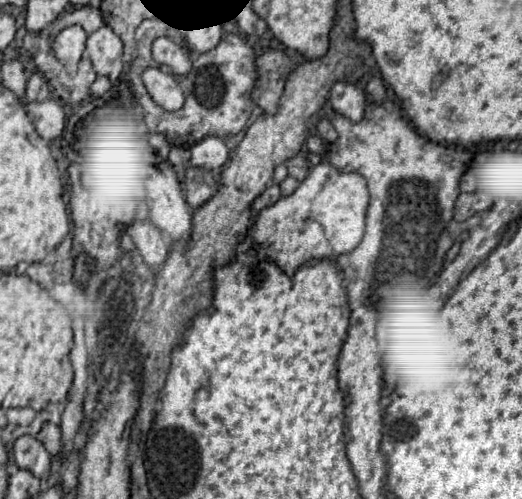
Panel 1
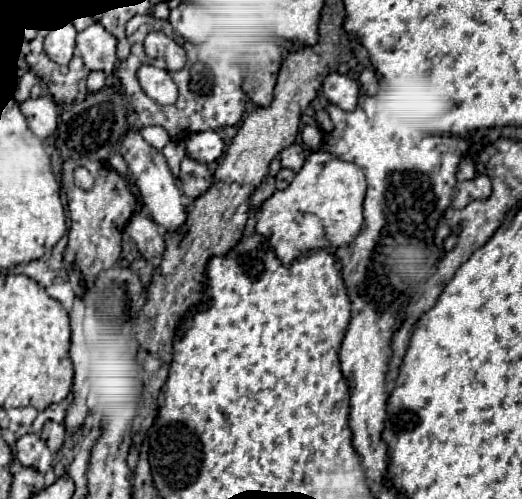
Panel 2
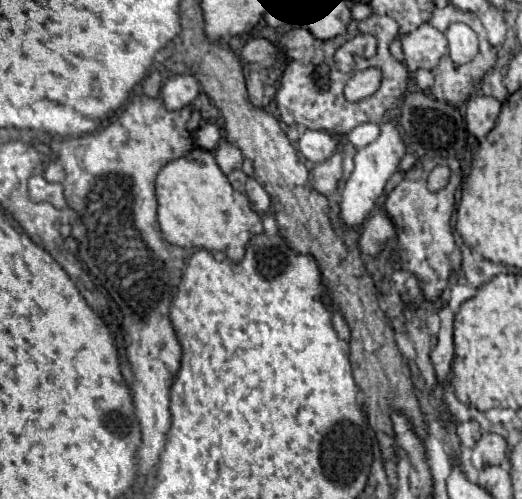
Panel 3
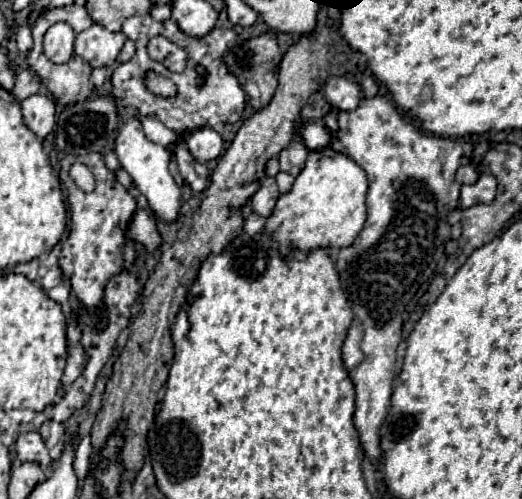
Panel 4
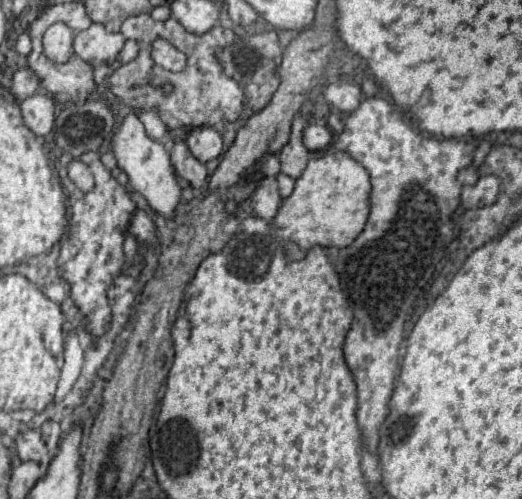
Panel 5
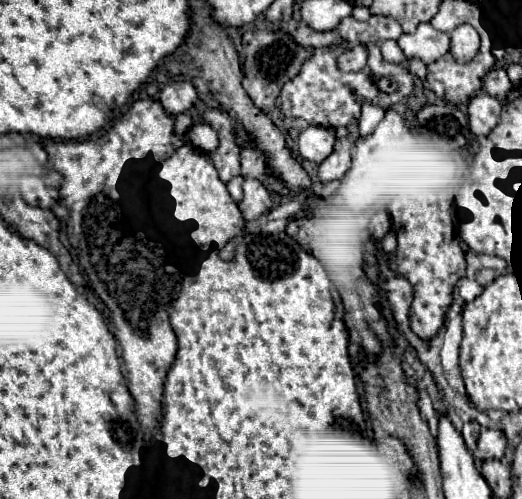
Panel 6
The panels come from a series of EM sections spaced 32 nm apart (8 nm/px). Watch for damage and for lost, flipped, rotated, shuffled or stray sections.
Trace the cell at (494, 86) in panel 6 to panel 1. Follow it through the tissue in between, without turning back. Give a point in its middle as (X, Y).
(37, 90)

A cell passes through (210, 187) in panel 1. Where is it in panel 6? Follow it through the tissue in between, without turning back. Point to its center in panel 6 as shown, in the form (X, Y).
(336, 165)

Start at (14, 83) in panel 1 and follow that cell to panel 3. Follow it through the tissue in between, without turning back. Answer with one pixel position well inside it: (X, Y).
(517, 78)

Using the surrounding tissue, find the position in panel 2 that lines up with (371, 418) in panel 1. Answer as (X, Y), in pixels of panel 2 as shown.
(374, 407)

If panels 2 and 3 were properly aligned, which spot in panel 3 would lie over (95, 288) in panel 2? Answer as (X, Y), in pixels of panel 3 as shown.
(426, 288)

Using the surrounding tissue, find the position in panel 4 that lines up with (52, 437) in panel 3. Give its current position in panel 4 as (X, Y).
(469, 437)

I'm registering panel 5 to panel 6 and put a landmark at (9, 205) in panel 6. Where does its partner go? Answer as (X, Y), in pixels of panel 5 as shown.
(512, 205)

